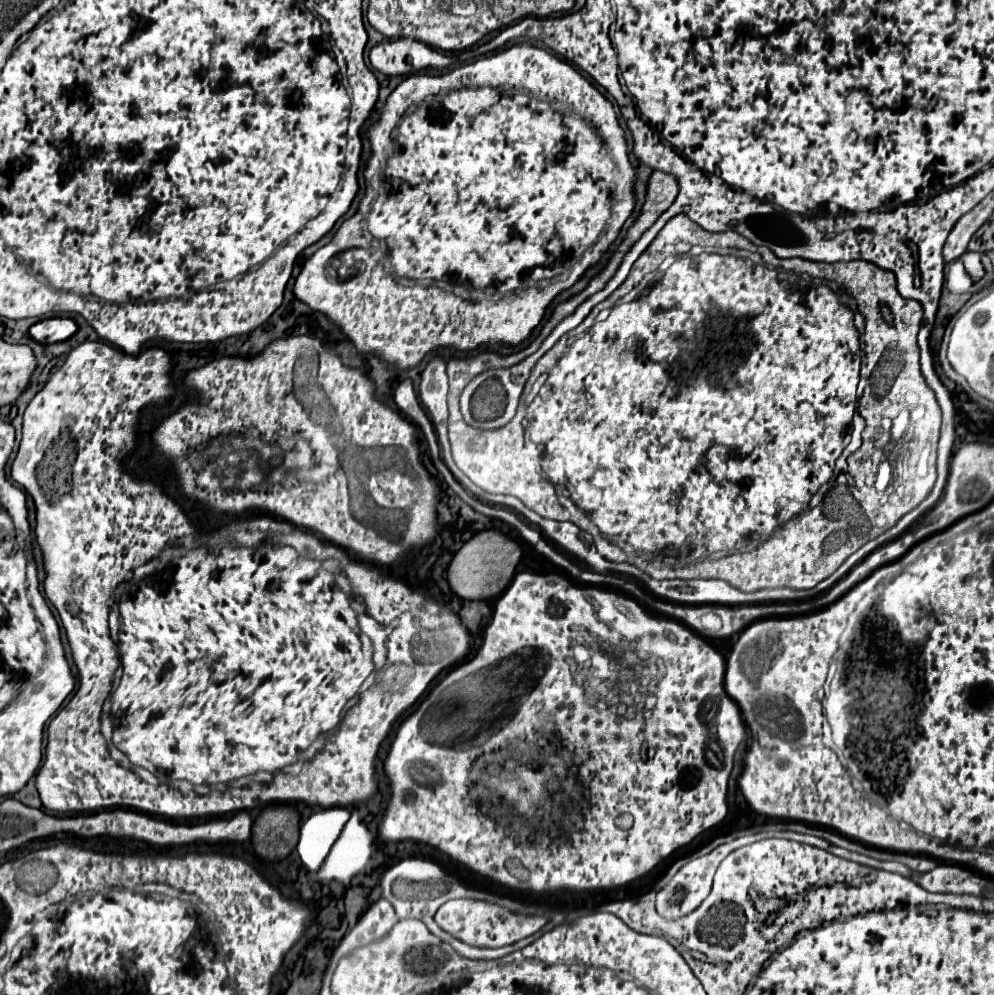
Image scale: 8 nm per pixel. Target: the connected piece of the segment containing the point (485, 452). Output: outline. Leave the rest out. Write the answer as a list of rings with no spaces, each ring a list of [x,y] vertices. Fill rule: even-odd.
[[[678,214],[668,220],[648,250],[636,260],[624,286],[598,304],[579,326],[562,336],[556,346],[538,360],[523,390],[531,391],[524,397],[525,402],[534,400],[528,406],[528,414],[527,405],[520,402],[514,418],[506,426],[494,432],[484,432],[470,428],[462,420],[458,398],[476,374],[492,368],[514,366],[530,356],[534,348],[528,346],[510,356],[487,349],[476,353],[476,356],[452,358],[448,362],[448,434],[452,456],[456,466],[482,490],[492,494],[512,494],[544,518],[569,521],[580,526],[592,534],[594,544],[604,558],[610,562],[630,562],[656,580],[720,578],[742,592],[776,586],[796,590],[814,588],[862,544],[880,536],[906,512],[916,508],[930,494],[936,482],[940,406],[920,374],[920,350],[916,344],[920,322],[922,306],[896,292],[896,278],[888,270],[880,270],[864,260],[838,264],[808,262],[802,258],[780,260],[768,248],[754,246],[734,230],[708,232],[694,224],[686,214]],[[692,246],[758,252],[766,266],[736,256],[690,256],[686,252]],[[668,256],[678,258],[658,282],[642,290],[634,302],[612,308],[604,322],[596,322],[602,310],[614,306],[622,296],[638,286],[648,272],[658,270],[662,260]],[[802,274],[836,282],[842,290],[856,298],[858,310],[866,322],[860,342],[858,330],[852,322],[852,312],[838,300],[840,296],[828,284],[818,284]],[[568,335],[582,338],[568,346]],[[856,408],[862,417],[856,414]],[[902,412],[908,412],[908,428],[904,436],[894,442],[892,452],[884,459],[892,466],[892,482],[884,492],[876,490],[876,498],[874,490],[864,484],[864,478],[854,478],[856,484],[850,488],[852,498],[848,498],[848,512],[836,512],[828,518],[822,506],[817,505],[831,489],[826,482],[830,480],[832,470],[831,483],[841,473],[848,475],[848,456],[858,450],[862,440],[874,442],[878,438],[880,420],[884,416],[896,418],[894,416]],[[748,528],[754,530],[754,534],[746,538]],[[762,536],[770,538],[754,550],[728,554],[731,550],[748,546],[756,538],[760,540]]]

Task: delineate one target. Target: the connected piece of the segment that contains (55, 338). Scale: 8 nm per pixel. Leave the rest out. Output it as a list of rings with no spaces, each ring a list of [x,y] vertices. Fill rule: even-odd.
[[[46,318],[36,322],[28,334],[32,340],[40,344],[54,344],[64,342],[64,338],[70,338],[76,332],[76,324],[70,318]]]

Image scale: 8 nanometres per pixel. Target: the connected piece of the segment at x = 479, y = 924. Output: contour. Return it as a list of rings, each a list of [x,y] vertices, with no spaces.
[[[472,898],[448,900],[446,904],[438,908],[434,920],[442,930],[450,932],[454,938],[470,946],[478,946],[478,948],[498,948],[498,946],[514,944],[526,936],[536,934],[548,922],[546,916],[522,916],[522,914],[510,912],[504,906],[482,902],[482,900],[472,900]]]

